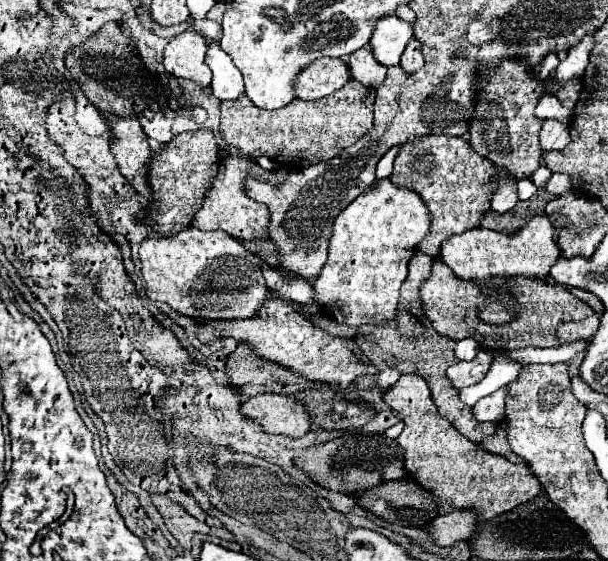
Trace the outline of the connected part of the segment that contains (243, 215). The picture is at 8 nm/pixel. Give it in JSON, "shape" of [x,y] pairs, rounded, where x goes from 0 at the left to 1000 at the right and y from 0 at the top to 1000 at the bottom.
{"shape":[[[375,278],[362,289],[359,314],[352,317],[352,328],[345,332],[345,342],[339,342],[339,357],[332,371],[322,378],[316,403],[329,410],[368,410],[382,424],[408,435],[428,435],[434,428],[444,428],[441,421],[441,403],[444,403],[444,374],[431,360],[418,360],[414,353],[405,349],[405,314],[424,314],[424,321],[438,321],[441,328],[464,328],[470,321],[474,307],[470,303],[454,303],[454,307],[438,307],[428,299],[421,285],[411,282],[395,282],[395,278]]]}

